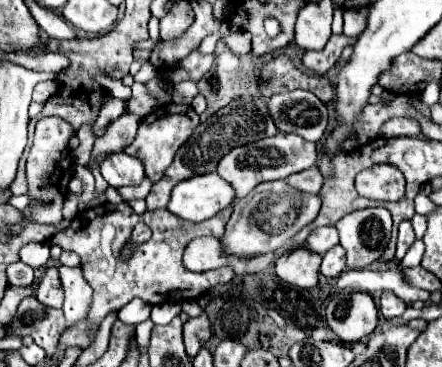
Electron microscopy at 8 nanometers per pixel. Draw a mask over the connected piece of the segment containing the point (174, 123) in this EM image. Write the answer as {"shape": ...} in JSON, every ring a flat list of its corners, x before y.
{"shape":[[176,103,160,105,156,111,152,111,150,115,146,115,142,119,138,135,136,135,134,143,126,149,126,153,140,157,146,163,148,179,152,183,158,183,164,177,164,171,170,167,176,151,192,135,192,131,198,127,198,123,200,123,200,115,190,105,176,105]]}

